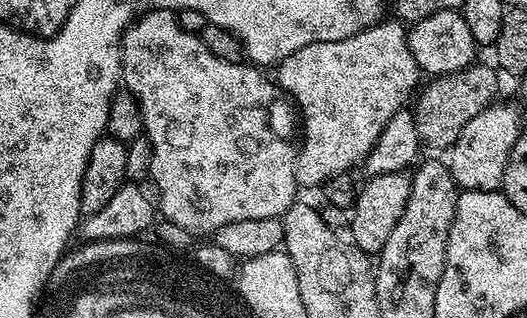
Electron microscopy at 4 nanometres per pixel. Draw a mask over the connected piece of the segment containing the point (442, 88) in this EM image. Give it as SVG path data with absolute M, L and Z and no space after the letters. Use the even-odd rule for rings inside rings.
M475 62L463 72L453 72L447 76L436 76L429 81L430 85L417 93L412 104L416 130L419 141L430 148L444 148L450 150L461 131L472 118L495 103L498 92L499 73L493 67ZM498 75L498 76L497 76ZM418 98L418 101L416 101Z

